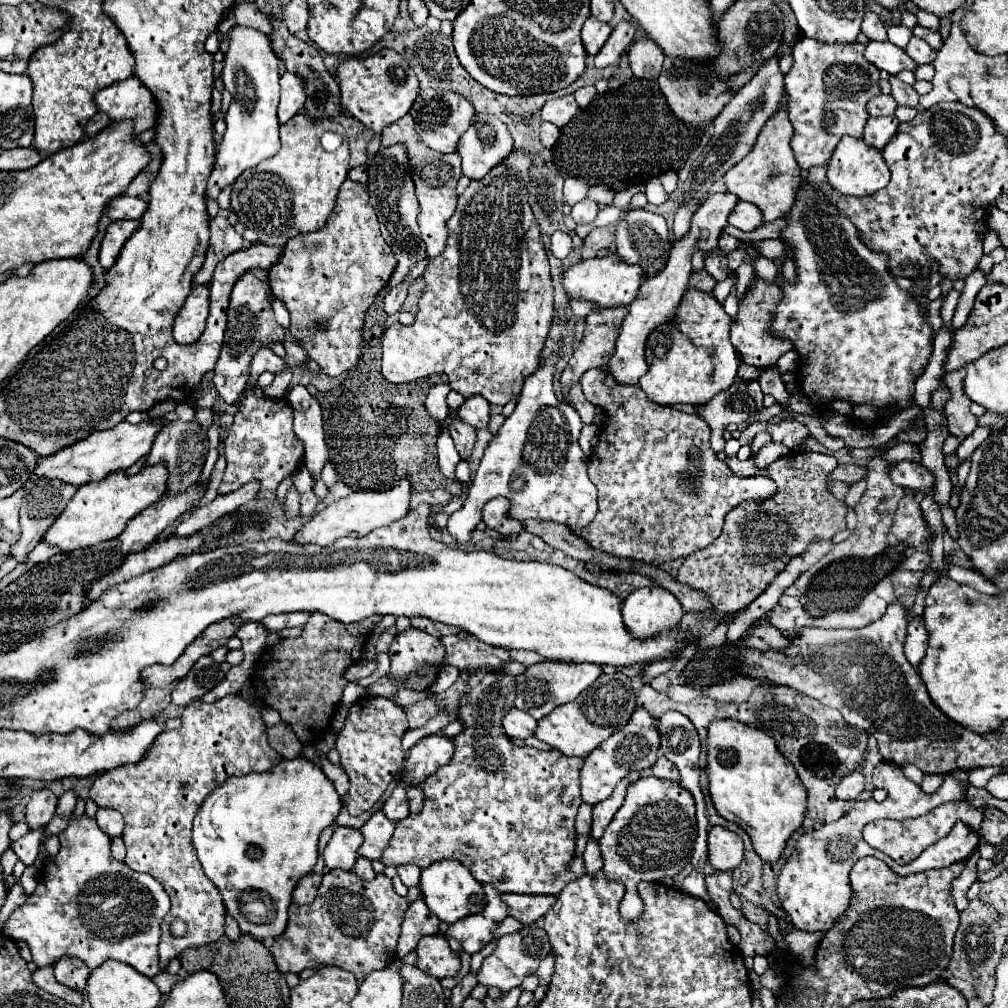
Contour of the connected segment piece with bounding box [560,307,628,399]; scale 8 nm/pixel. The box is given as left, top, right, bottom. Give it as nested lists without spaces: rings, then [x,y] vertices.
[[[614,307],[614,309],[598,309],[598,311],[592,311],[588,317],[586,317],[586,329],[584,329],[584,337],[578,345],[578,349],[572,353],[562,377],[560,377],[560,393],[564,399],[568,399],[570,395],[570,389],[580,383],[580,377],[588,371],[588,369],[594,369],[594,367],[600,367],[600,369],[606,369],[608,363],[610,363],[610,357],[614,355],[614,347],[616,347],[616,341],[618,341],[618,333],[622,329],[622,321],[628,313],[628,307]]]

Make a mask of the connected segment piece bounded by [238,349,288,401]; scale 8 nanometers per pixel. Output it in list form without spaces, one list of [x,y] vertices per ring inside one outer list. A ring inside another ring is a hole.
[[[270,349],[258,351],[258,353],[254,355],[254,361],[252,361],[252,371],[250,371],[247,385],[238,401],[242,401],[242,399],[246,397],[246,393],[257,385],[257,379],[260,377],[260,373],[264,373],[264,371],[280,373],[280,371],[284,371],[284,369],[288,369],[288,363],[286,363],[282,357],[278,357],[278,355],[272,353]]]

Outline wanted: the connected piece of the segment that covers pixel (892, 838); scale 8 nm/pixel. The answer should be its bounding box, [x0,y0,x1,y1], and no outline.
[862,799,984,863]

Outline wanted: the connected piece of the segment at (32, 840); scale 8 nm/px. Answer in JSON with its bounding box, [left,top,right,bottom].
[12,827,44,865]

